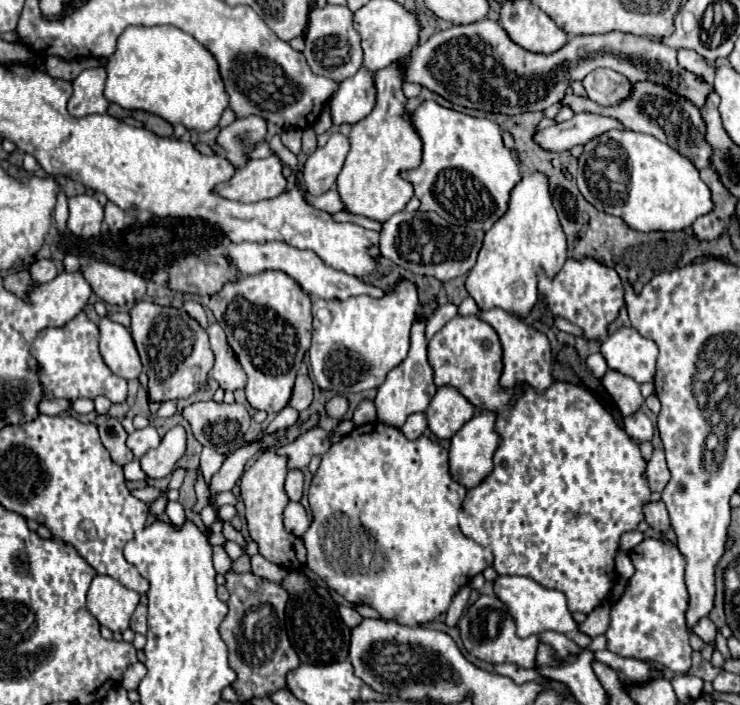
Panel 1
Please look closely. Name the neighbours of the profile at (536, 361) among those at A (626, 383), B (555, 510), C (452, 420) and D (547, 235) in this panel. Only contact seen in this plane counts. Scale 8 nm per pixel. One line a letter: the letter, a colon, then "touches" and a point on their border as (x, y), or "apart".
A: apart
B: touches (503, 363)
C: apart
D: touches (505, 310)

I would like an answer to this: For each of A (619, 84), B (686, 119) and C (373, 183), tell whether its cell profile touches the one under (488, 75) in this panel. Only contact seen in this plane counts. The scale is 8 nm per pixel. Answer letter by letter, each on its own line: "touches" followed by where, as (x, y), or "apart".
A: touches (609, 68)
B: touches (671, 90)
C: touches (400, 69)

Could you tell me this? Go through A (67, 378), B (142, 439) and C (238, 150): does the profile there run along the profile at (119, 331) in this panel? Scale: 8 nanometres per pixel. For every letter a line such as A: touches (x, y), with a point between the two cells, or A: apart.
A: touches (103, 358)
B: apart
C: apart

